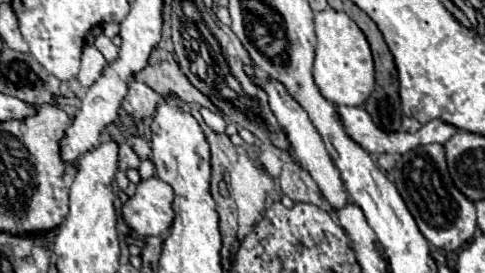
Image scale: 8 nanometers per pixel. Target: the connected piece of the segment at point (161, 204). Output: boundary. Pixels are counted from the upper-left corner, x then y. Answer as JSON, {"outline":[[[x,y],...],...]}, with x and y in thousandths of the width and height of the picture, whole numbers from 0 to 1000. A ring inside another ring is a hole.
{"outline":[[[303,652],[282,674],[282,703],[254,747],[254,799],[287,864],[344,857],[361,799],[357,696],[332,652]]]}

